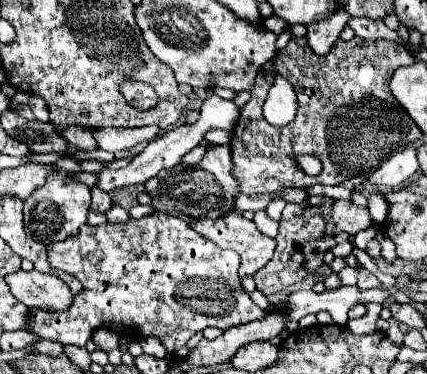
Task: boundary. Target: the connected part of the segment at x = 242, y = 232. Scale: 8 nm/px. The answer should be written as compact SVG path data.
M239 213L221 215L221 217L215 219L215 221L213 221L213 219L193 219L191 227L193 227L197 233L201 233L203 237L211 239L213 243L217 243L219 247L223 247L223 249L235 249L235 253L239 253L239 257L241 257L241 273L239 273L241 277L245 277L245 275L255 275L261 267L265 267L265 265L271 261L273 251L275 251L275 247L277 247L275 239L263 235L263 233L255 227L253 221L245 219L245 217L239 215Z

